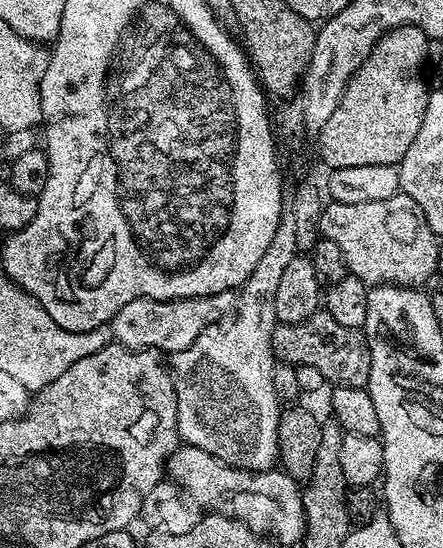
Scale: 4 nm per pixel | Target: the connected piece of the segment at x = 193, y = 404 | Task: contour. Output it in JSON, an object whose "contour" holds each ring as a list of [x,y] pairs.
{"contour":[[[285,215],[280,218],[278,231],[274,231],[274,239],[270,239],[266,255],[258,259],[258,267],[254,267],[254,271],[239,290],[231,320],[210,326],[202,335],[198,335],[198,339],[194,339],[190,347],[186,347],[186,351],[175,354],[170,361],[172,378],[176,384],[178,431],[181,442],[198,447],[236,469],[245,469],[247,473],[265,473],[277,464],[280,456],[278,419],[282,402],[274,395],[272,378],[272,332],[278,323],[274,311],[274,294],[278,292],[278,283],[286,272],[290,259],[297,256],[294,219],[291,215]]]}

